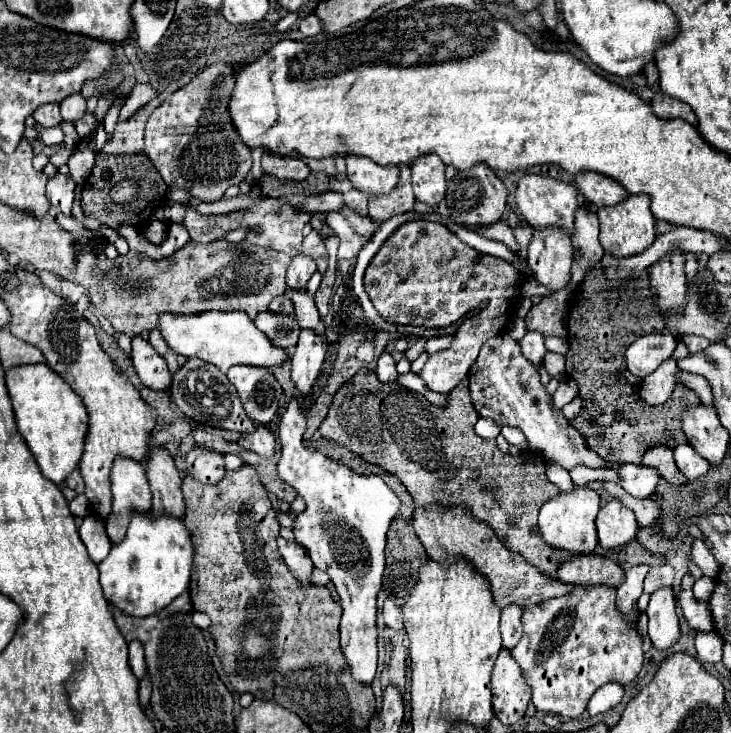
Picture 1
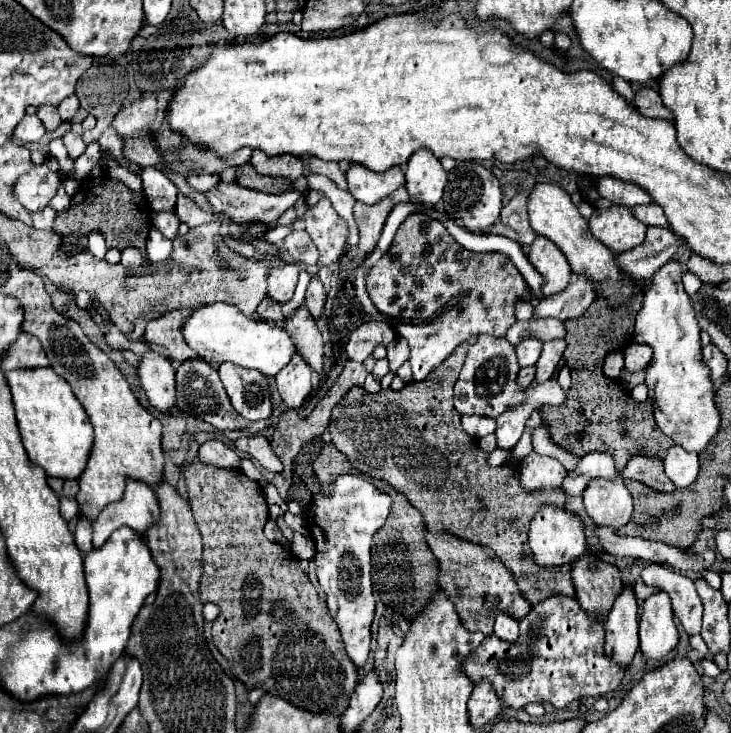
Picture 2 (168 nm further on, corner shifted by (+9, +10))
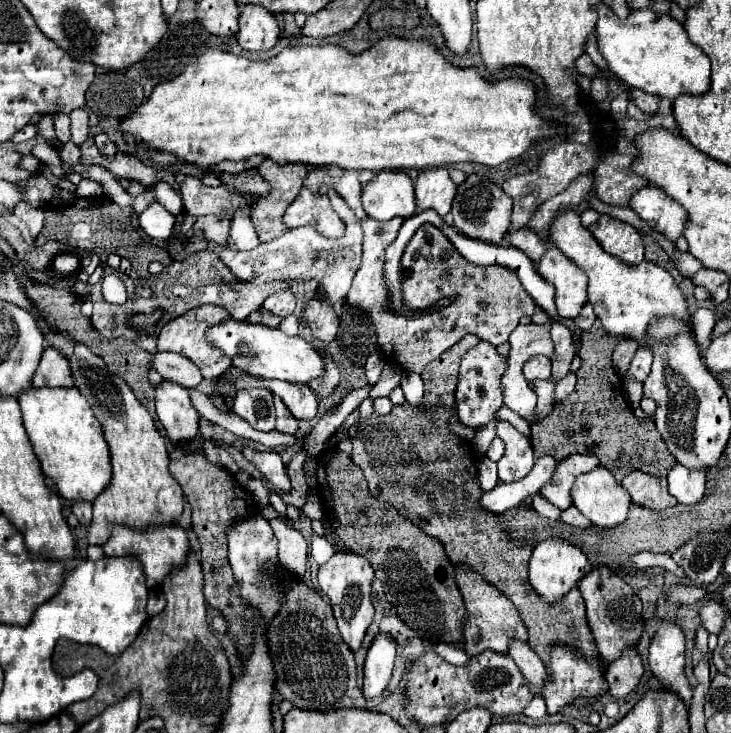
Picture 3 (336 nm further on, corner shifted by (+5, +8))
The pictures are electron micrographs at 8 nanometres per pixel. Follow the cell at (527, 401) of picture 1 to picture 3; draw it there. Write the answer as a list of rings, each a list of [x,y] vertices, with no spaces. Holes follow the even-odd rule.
[[[480,342],[474,346],[464,358],[460,366],[460,380],[456,388],[456,410],[460,416],[460,422],[470,428],[482,428],[492,418],[494,412],[502,404],[502,388],[498,384],[498,376],[502,376],[502,368],[506,368],[506,358],[502,358],[492,344]]]

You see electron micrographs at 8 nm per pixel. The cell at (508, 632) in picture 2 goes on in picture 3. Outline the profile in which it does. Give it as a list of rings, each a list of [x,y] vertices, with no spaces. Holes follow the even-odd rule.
[[[514,644],[514,648],[510,648],[510,658],[516,662],[522,676],[526,678],[530,692],[540,696],[546,684],[546,668],[542,660],[534,654],[528,644]]]

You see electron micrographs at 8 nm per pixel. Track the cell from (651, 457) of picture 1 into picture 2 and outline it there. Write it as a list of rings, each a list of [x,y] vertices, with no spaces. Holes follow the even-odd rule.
[[[636,454],[630,458],[626,468],[622,470],[624,480],[640,480],[644,484],[650,484],[650,488],[660,492],[672,492],[676,486],[670,482],[670,478],[664,474],[664,464],[658,456],[642,456]]]

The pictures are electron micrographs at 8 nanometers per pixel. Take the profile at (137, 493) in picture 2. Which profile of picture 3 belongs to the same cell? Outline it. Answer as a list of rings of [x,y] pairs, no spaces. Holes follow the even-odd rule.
[[[174,524],[174,526],[166,528],[166,530],[164,528],[148,528],[146,532],[134,532],[132,528],[114,528],[114,536],[102,548],[104,548],[106,556],[116,556],[116,558],[132,556],[132,558],[136,558],[142,564],[142,568],[144,568],[146,586],[150,590],[160,588],[164,578],[170,572],[180,570],[186,564],[188,554],[190,554],[188,536],[178,524]]]

